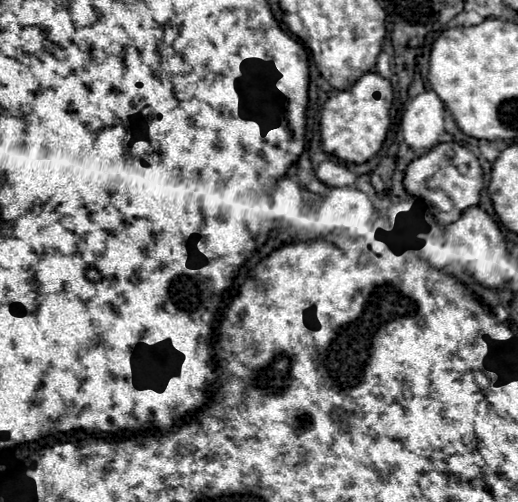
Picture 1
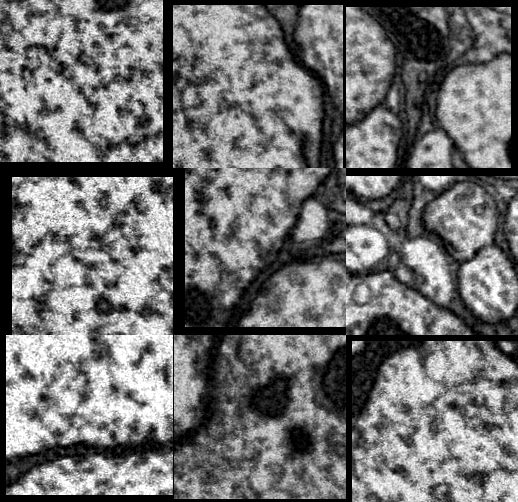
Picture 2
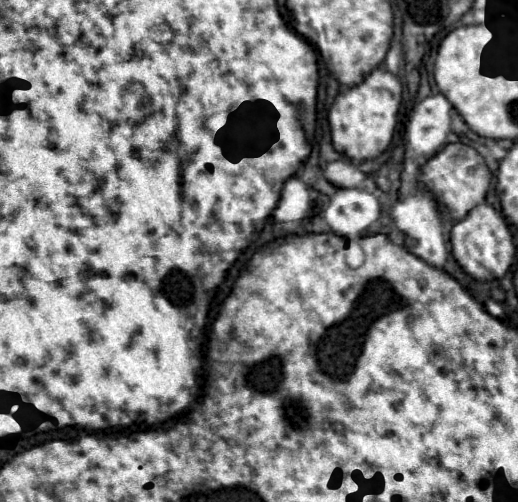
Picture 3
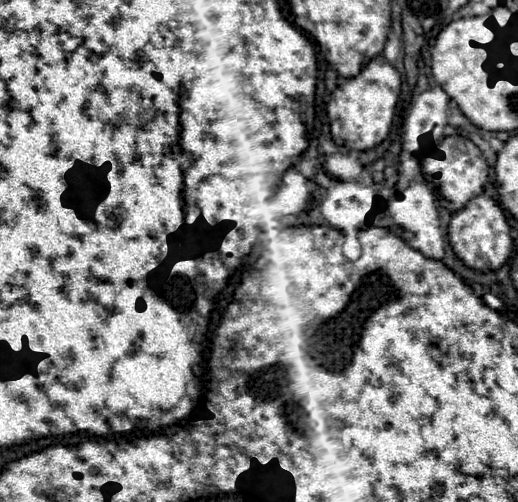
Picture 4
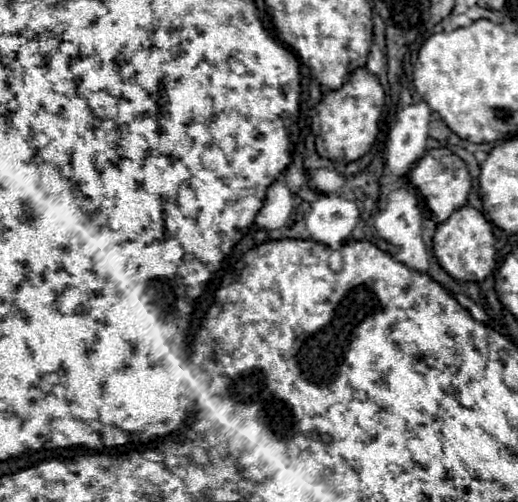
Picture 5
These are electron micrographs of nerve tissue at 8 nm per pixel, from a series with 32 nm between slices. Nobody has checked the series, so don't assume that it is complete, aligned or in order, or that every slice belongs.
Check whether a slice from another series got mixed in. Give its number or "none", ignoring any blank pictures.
none

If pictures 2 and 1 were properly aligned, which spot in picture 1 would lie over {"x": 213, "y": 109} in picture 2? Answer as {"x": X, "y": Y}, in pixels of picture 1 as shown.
{"x": 200, "y": 76}

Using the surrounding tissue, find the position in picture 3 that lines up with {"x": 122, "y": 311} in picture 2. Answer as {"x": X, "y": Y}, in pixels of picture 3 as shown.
{"x": 104, "y": 277}

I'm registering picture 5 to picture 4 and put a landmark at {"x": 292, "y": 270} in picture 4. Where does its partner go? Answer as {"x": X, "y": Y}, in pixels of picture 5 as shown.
{"x": 281, "y": 284}

